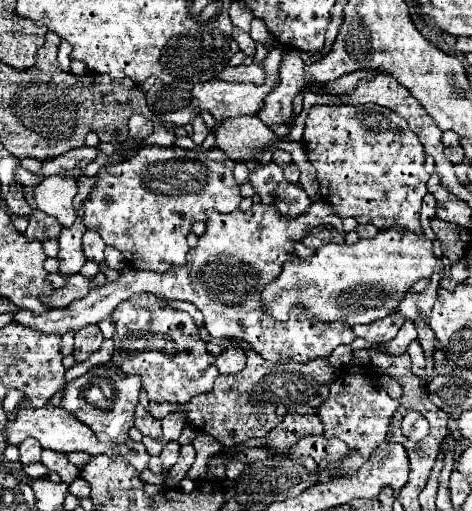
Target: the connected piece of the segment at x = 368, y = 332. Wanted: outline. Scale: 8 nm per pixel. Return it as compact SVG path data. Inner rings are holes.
M396 312L396 314L390 314L386 318L374 320L372 324L352 326L352 330L354 330L356 336L360 336L360 338L372 342L372 344L382 344L382 342L390 342L398 334L404 320L406 318L400 312Z

